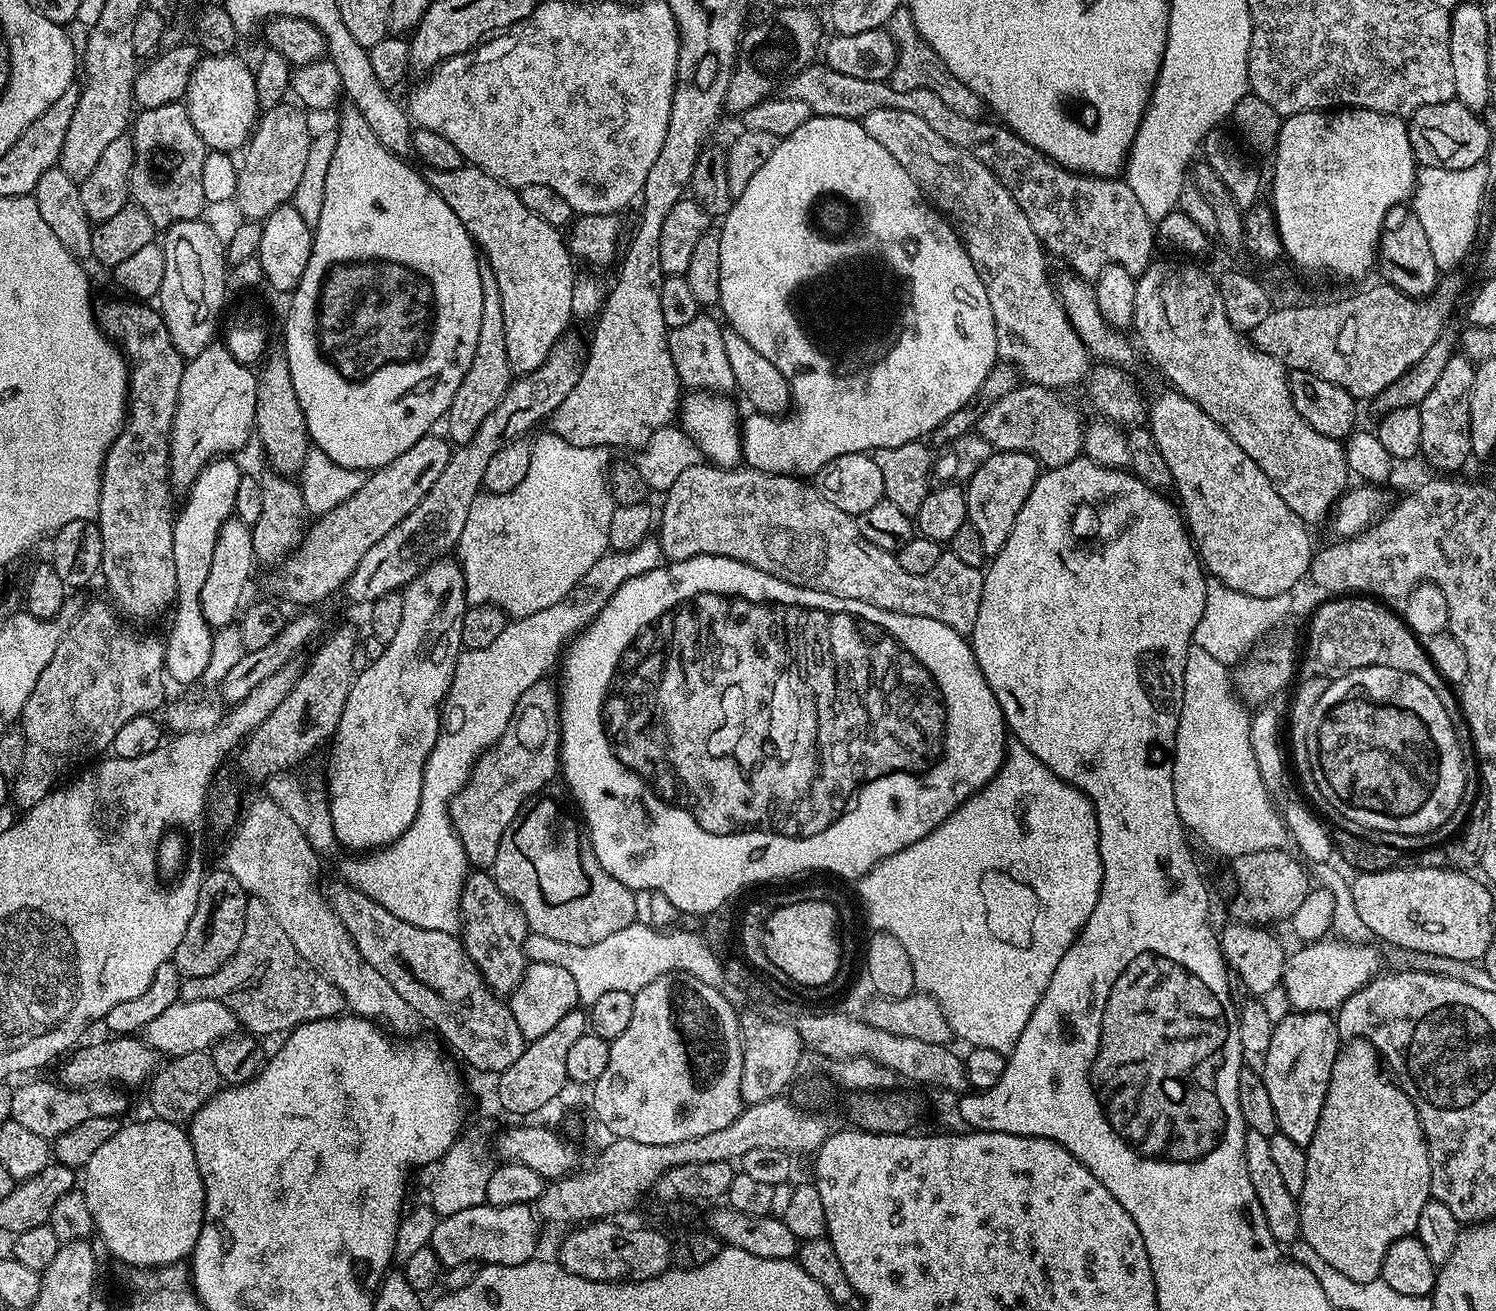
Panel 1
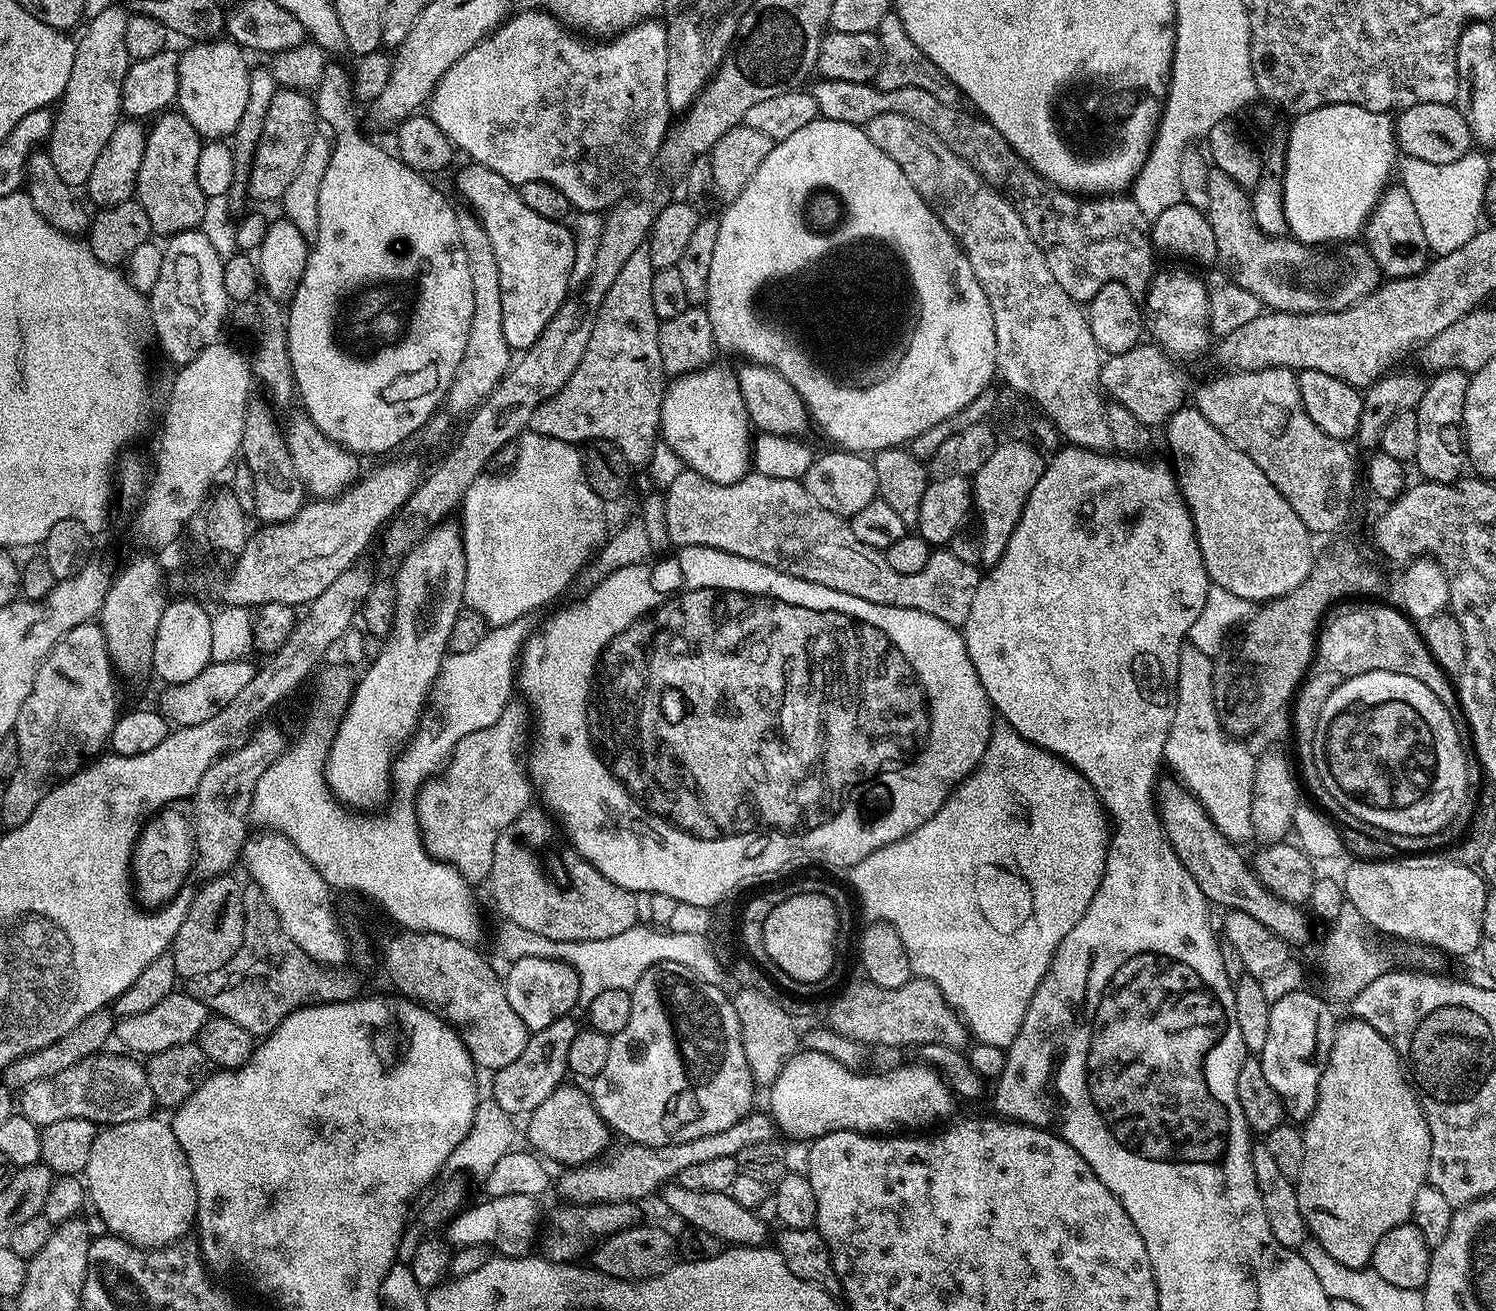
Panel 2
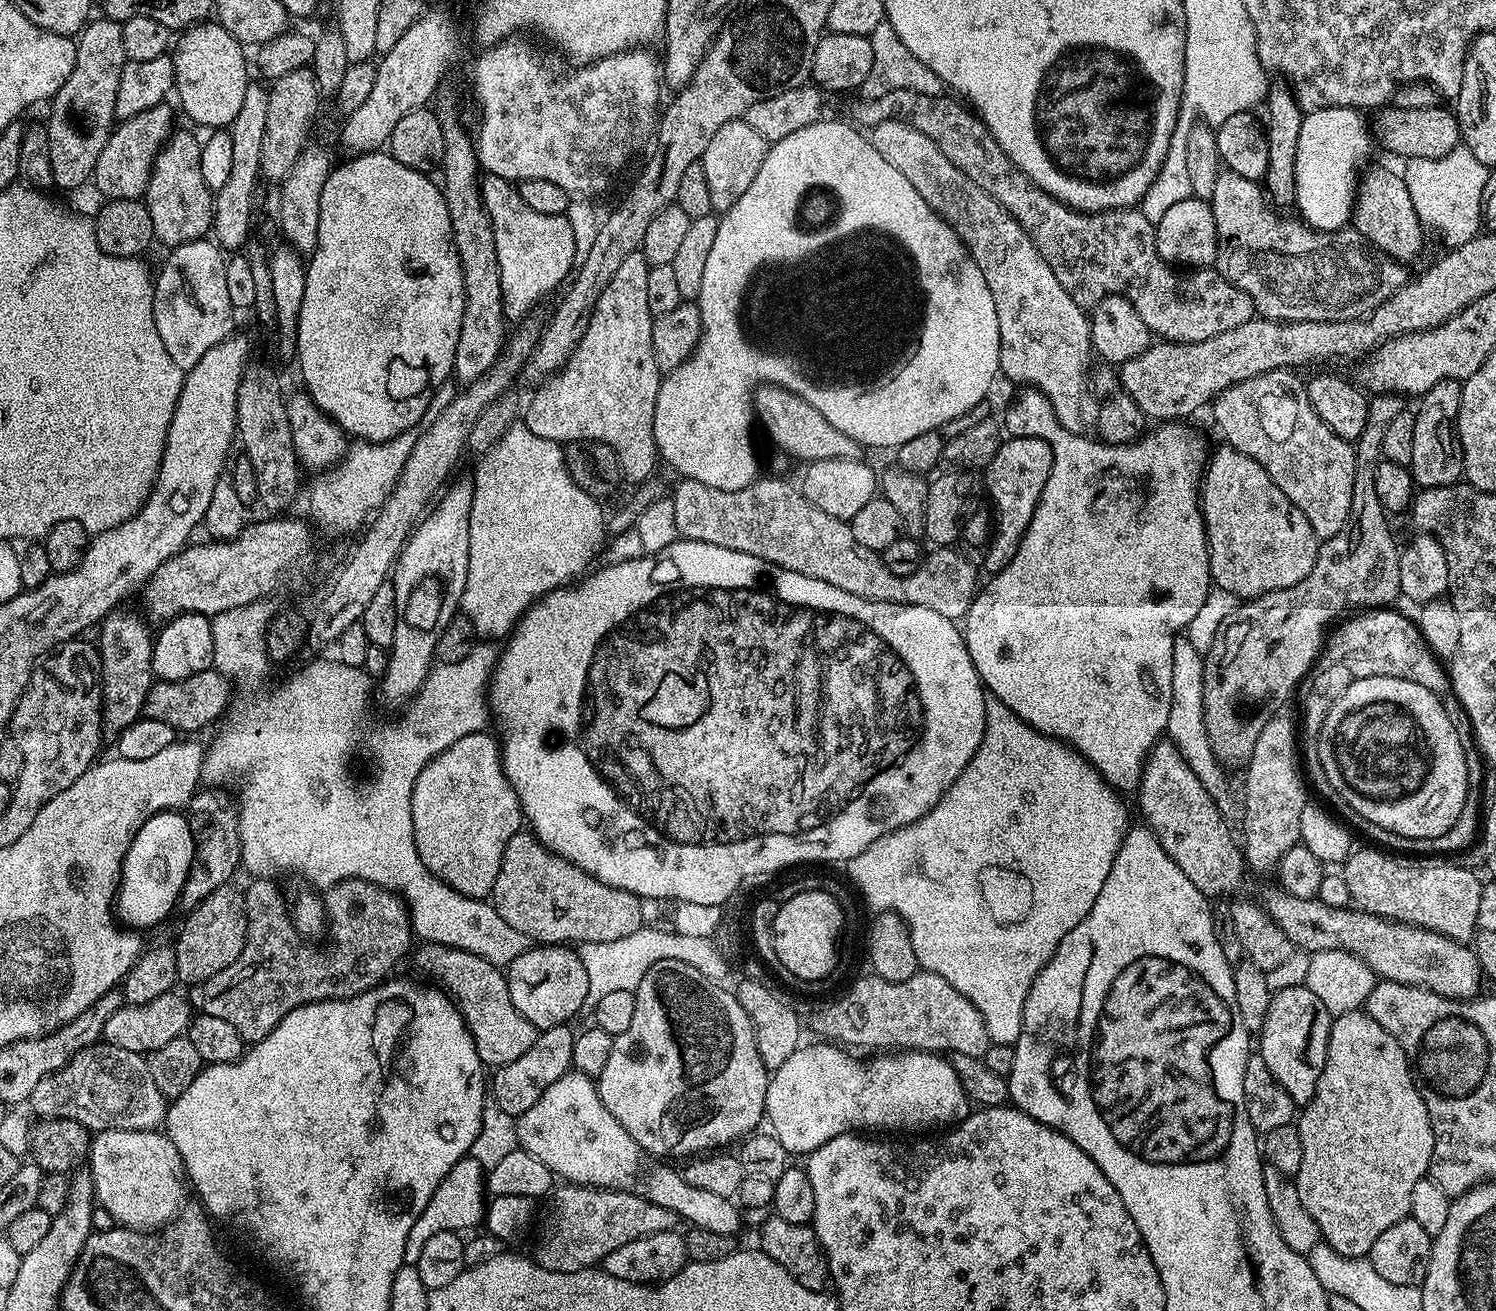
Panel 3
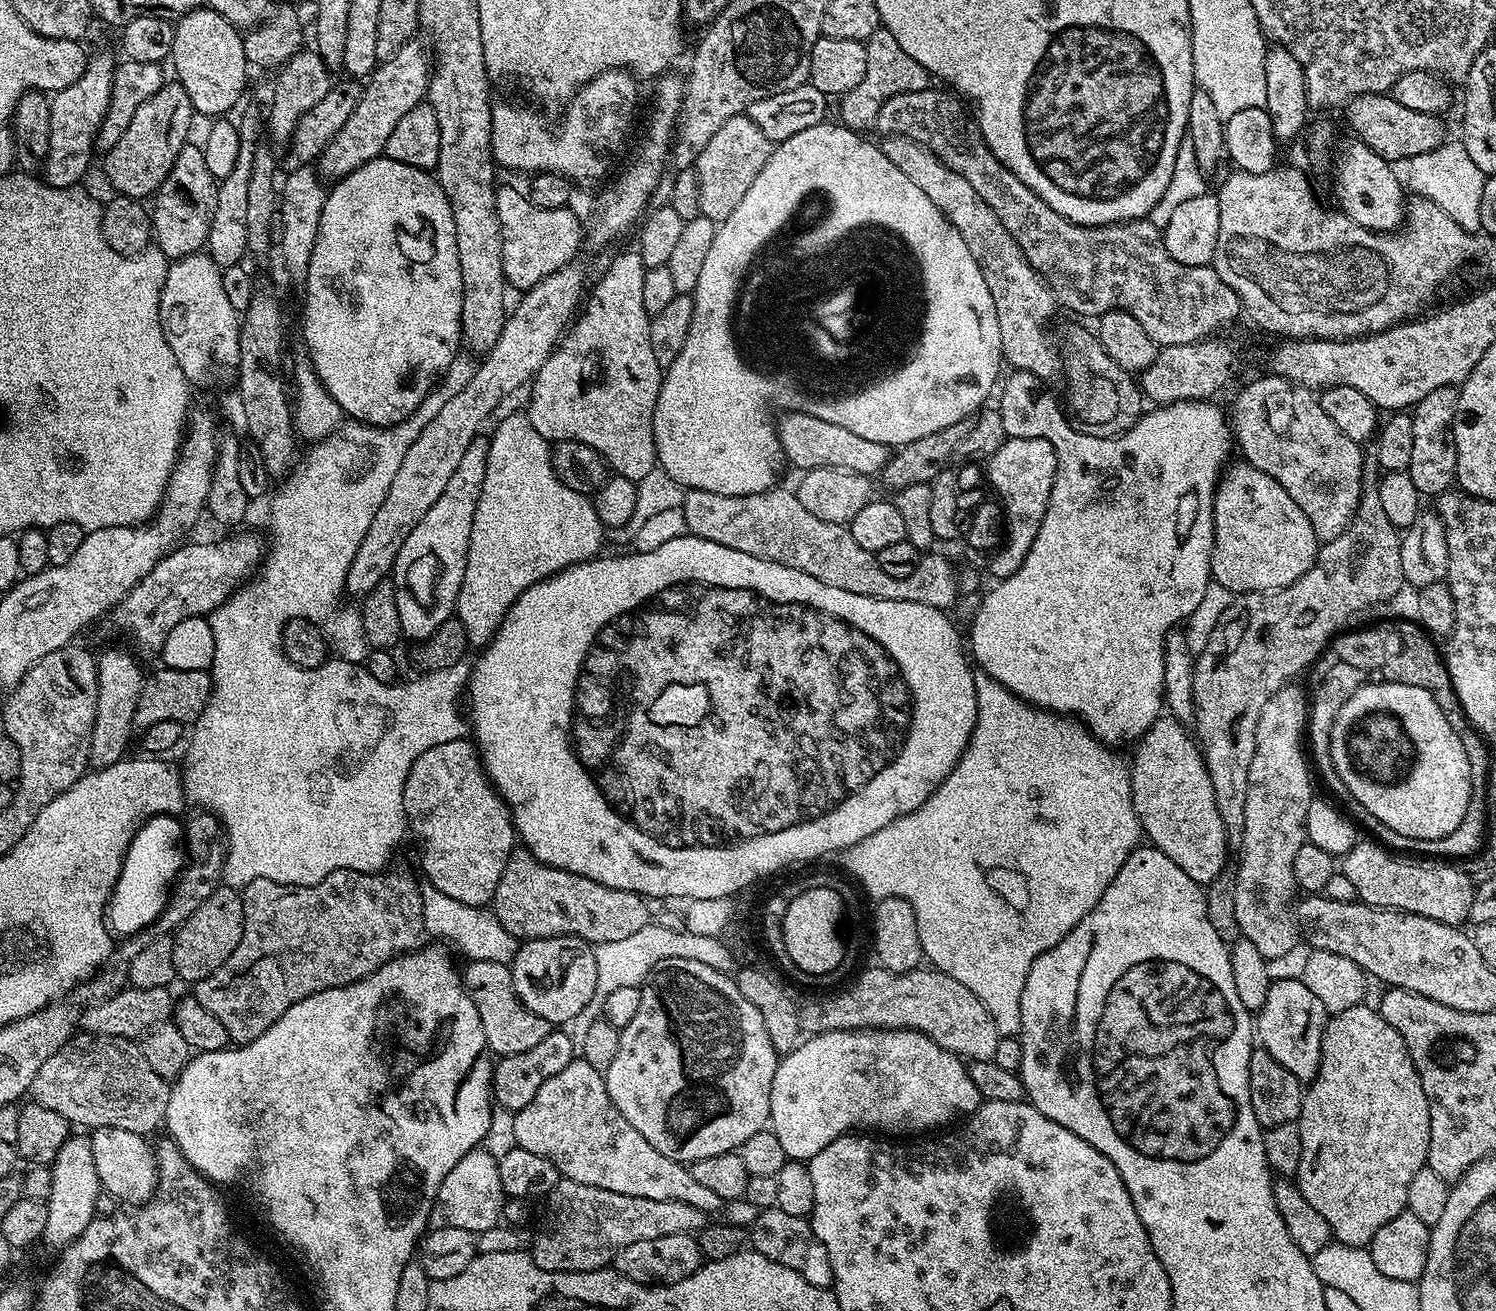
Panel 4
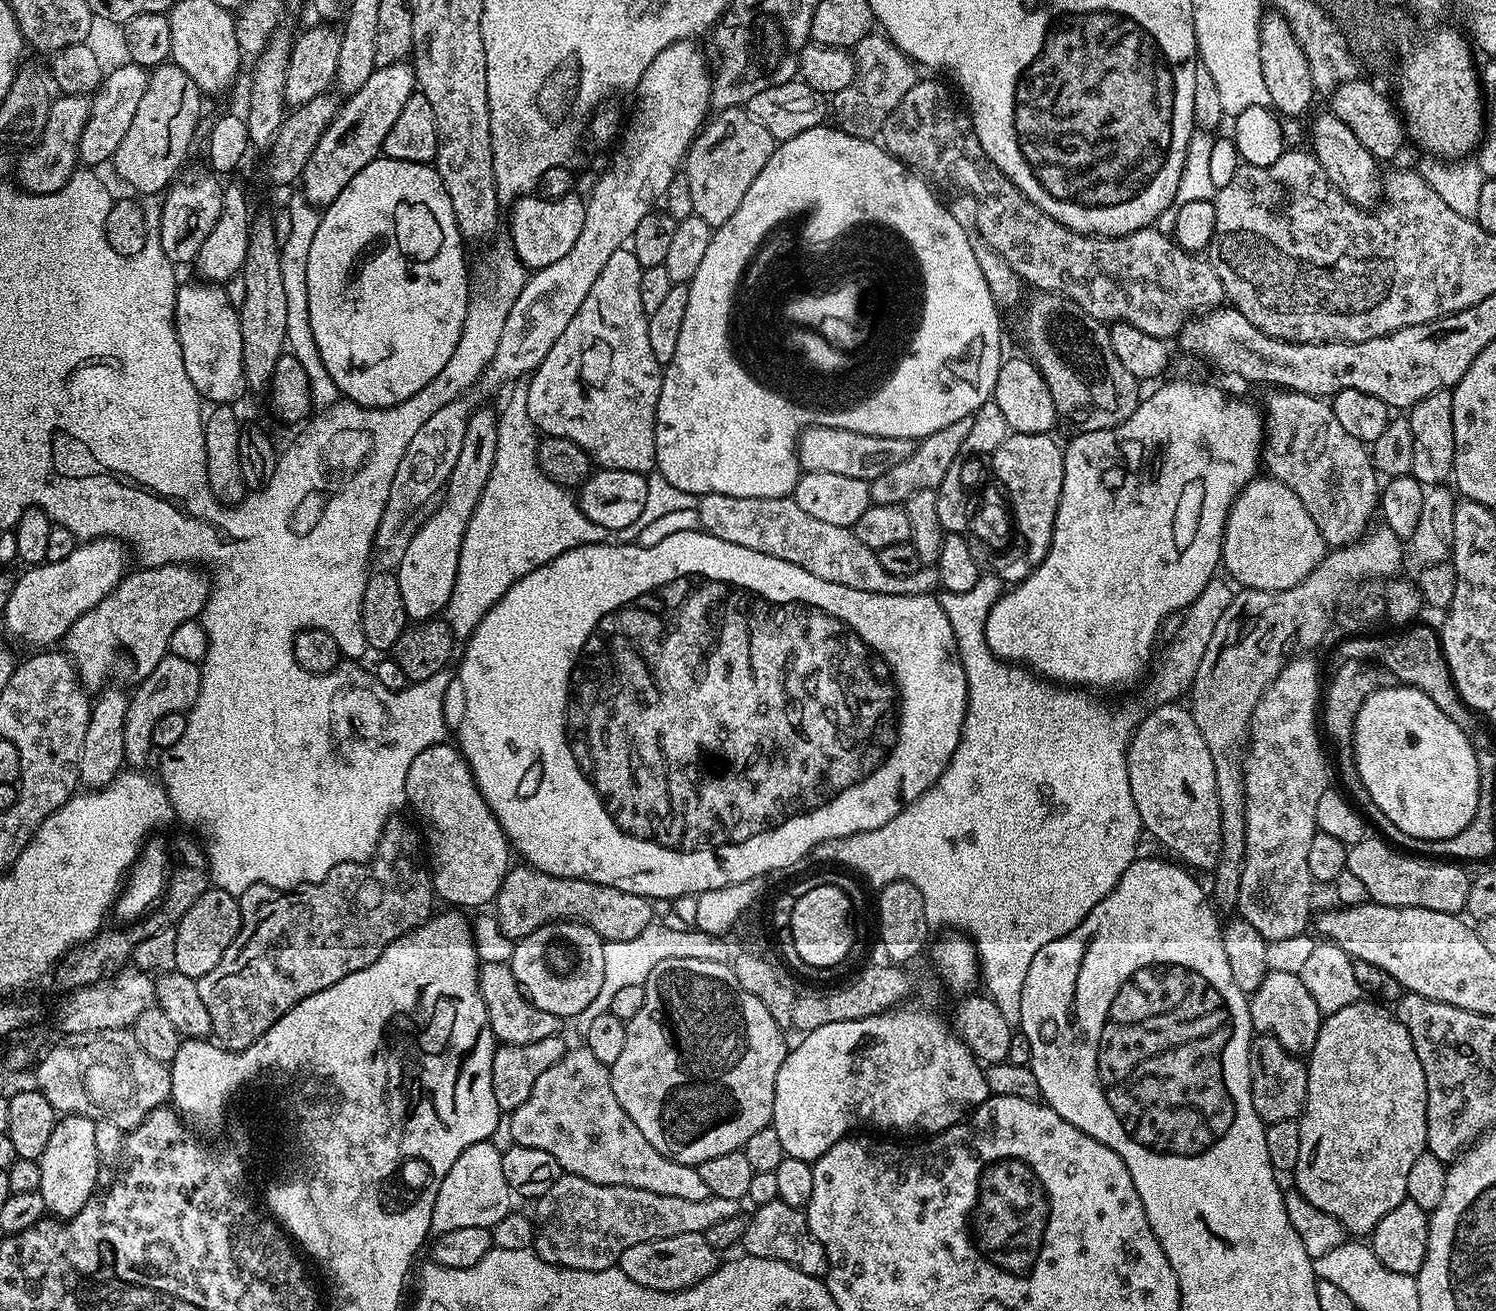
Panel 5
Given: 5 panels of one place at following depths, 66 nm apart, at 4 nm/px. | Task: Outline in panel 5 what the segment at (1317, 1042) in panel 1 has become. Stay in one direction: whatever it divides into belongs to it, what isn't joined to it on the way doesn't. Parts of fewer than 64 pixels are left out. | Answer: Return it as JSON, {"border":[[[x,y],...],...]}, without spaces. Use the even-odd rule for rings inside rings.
{"border":[[[1269,971],[1266,978],[1262,978],[1262,986],[1258,986],[1258,990],[1251,993],[1248,1009],[1253,1029],[1282,1042],[1287,1052],[1307,1054],[1316,1044],[1322,1013],[1318,1010],[1318,1002],[1310,998],[1310,990],[1306,990],[1299,975]]]}

